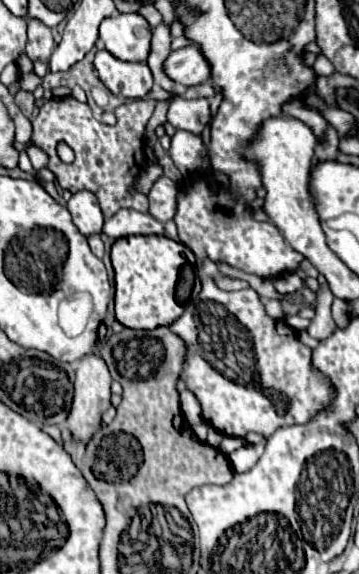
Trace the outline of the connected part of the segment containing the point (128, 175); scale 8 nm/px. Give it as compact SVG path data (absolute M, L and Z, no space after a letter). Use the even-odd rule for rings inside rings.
M74 97L50 99L40 107L38 117L34 119L34 135L30 139L32 145L40 147L48 155L48 169L56 175L56 181L62 189L70 193L88 189L92 191L102 207L104 217L112 217L118 209L130 207L140 213L148 213L148 197L136 191L134 181L140 173L146 155L146 125L156 107L154 99L134 99L118 107L116 125L104 125L92 117L92 109L88 103L80 103ZM66 141L74 153L76 161L66 165L56 155L56 143Z

